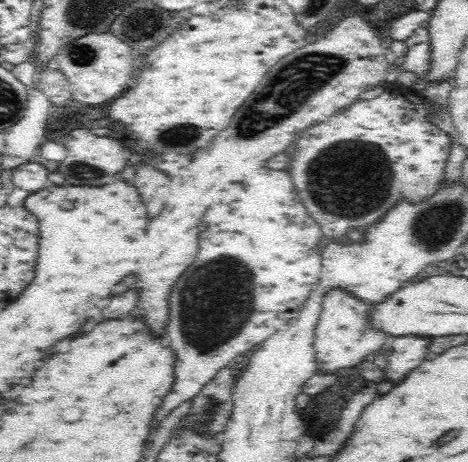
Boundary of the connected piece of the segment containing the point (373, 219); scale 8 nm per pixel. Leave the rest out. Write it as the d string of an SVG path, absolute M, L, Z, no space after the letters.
M392 77L385 83L388 90L370 100L356 100L320 124L308 126L296 136L290 154L288 174L296 196L306 214L318 222L322 234L332 240L342 240L348 228L370 227L382 220L396 205L419 205L432 198L440 189L450 152L450 136L430 118L442 108L430 102L421 90L412 88Z

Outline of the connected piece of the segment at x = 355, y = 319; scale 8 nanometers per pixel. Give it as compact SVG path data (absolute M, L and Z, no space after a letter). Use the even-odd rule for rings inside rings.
M334 288L322 296L320 302L320 318L314 326L314 342L312 342L312 357L314 357L314 374L336 373L339 368L356 367L364 361L366 355L383 352L386 334L376 334L376 330L368 330L364 322L360 322L360 314L364 314L364 306L368 306L362 298L346 292L344 288Z

